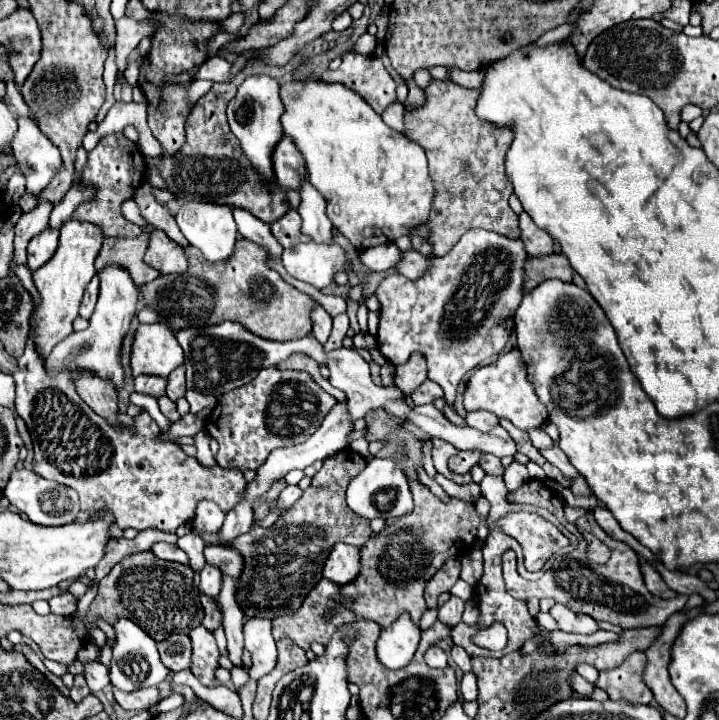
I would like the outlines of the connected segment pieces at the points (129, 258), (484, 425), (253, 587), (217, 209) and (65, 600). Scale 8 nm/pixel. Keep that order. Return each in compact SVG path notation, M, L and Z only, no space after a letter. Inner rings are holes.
M147 224L141 228L139 238L105 238L103 248L95 260L95 268L101 270L109 262L117 262L129 270L129 274L137 286L155 280L159 276L159 272L153 270L153 266L145 266L145 262L143 262L149 234L153 234L153 230L155 230L155 226Z
M469 412L465 422L473 428L477 428L479 432L489 432L493 426L499 424L497 416L495 414L489 414L489 412Z
M351 448L333 454L323 462L323 468L313 476L311 486L287 514L269 528L253 526L247 534L233 540L233 546L245 558L245 570L237 580L237 600L247 618L275 618L287 610L297 610L309 590L323 578L323 562L337 542L361 548L373 536L369 520L353 514L345 502L349 480L357 476L365 464L365 458Z
M185 202L177 212L177 226L191 246L199 248L209 262L227 260L233 252L237 240L237 224L233 218L233 208L227 204L207 204L207 202Z
M63 592L55 598L49 600L51 612L53 614L61 614L61 616L71 616L71 612L77 610L77 598L73 598L69 592Z

